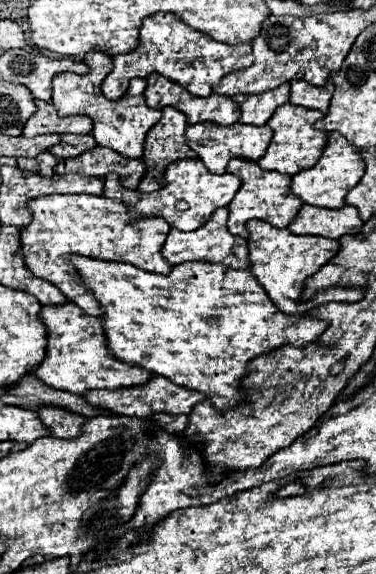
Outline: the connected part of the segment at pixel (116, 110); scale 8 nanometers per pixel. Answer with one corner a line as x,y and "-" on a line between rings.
91,51
85,57
85,63
89,65
87,75
73,75
73,73
61,73
53,79
53,105
57,107
61,117
67,115
87,115
93,119
93,137
99,145
109,147
117,153
121,153
127,159
141,159
143,157
143,143
147,131
161,119
159,109
151,109
145,103
145,79
133,79
129,85
129,91
119,101
109,101
101,93
103,79
111,73
113,61
101,51

